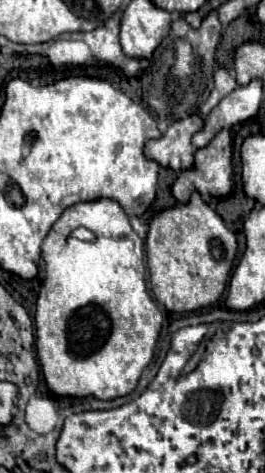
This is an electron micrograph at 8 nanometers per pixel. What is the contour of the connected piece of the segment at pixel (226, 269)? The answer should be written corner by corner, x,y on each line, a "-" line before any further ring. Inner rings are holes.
195,191
189,203
165,209
151,219
145,251
155,299
169,311
189,313
221,299
237,255
237,239

